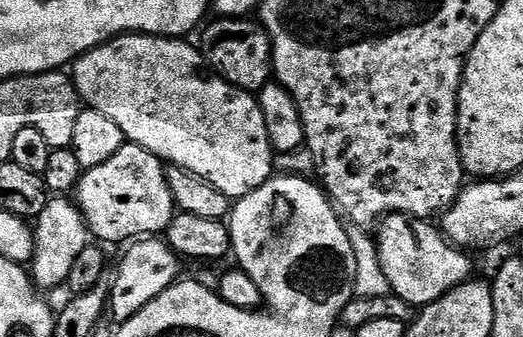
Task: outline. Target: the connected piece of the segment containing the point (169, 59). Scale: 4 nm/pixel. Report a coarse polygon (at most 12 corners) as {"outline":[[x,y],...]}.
{"outline":[[184,38],[71,65],[125,141],[229,198],[274,175],[259,99]]}

